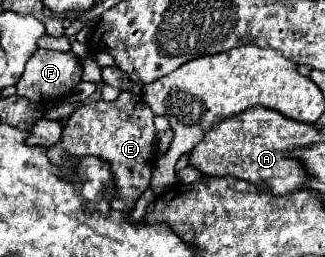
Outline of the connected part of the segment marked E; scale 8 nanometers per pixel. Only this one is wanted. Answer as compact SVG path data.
M124 90L112 102L96 100L96 102L90 102L90 104L78 108L66 122L62 142L58 142L56 146L50 146L48 152L50 152L50 160L58 166L72 166L72 162L66 160L64 154L70 154L70 156L100 156L100 158L108 160L112 164L112 172L114 172L114 180L116 180L116 194L118 194L118 198L114 200L114 208L116 210L130 210L130 208L134 208L134 202L138 200L138 196L150 186L150 174L152 174L152 168L154 168L154 162L156 162L156 158L152 156L154 138L156 138L154 112L150 110L150 106L146 102L142 102L142 96Z

